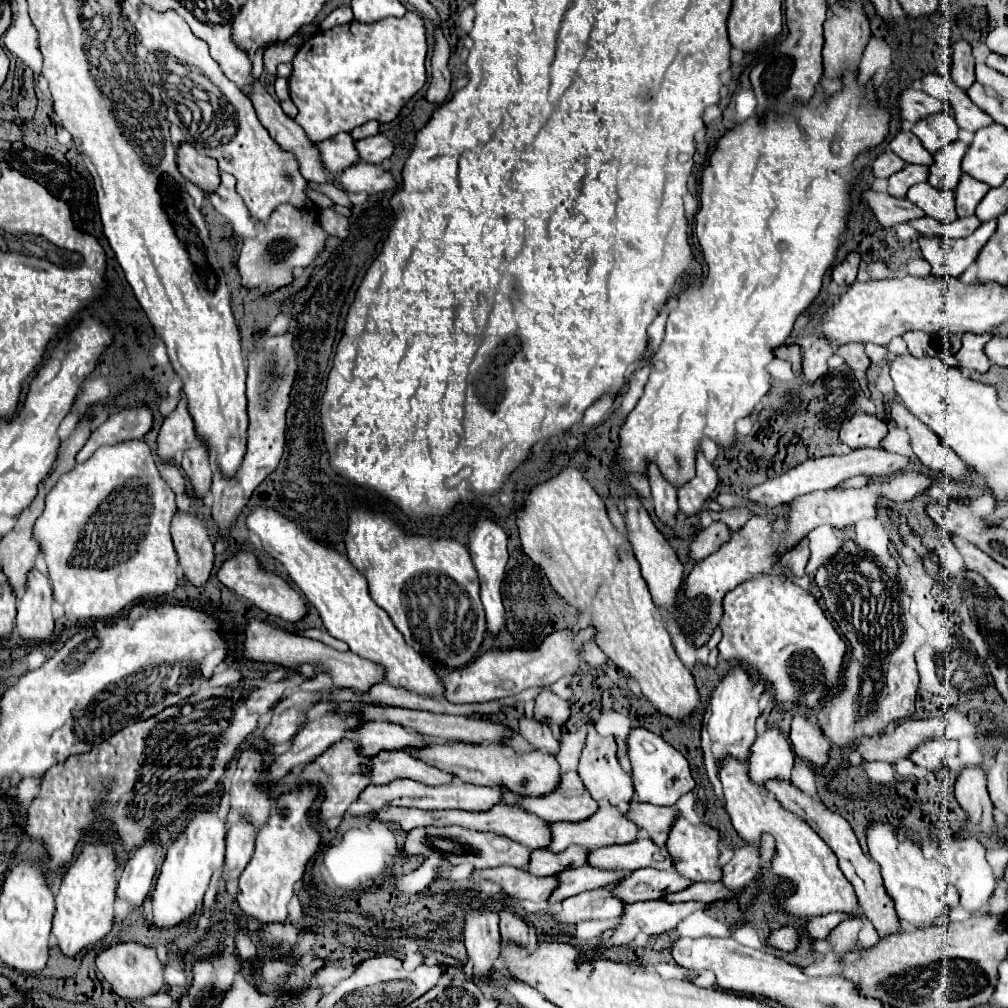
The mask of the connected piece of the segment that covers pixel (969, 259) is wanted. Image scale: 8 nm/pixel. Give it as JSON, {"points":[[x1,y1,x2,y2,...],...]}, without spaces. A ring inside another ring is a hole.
{"points":[[996,220,982,222,970,236,946,240,942,236,920,236,920,252,932,264,936,276,960,276,980,254,986,242,996,232]]}

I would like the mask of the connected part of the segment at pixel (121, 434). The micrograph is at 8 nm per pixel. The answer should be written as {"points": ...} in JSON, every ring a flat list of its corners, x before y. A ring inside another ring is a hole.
{"points":[[140,404,134,410,122,410,112,414,98,430,92,432,84,448,78,452,76,462,88,460,100,446,114,446,126,440,140,440,152,426,152,412]]}

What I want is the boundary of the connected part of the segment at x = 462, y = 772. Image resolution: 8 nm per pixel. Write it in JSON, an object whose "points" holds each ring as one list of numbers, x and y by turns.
{"points":[[444,742,444,744,428,744,420,748,408,748,412,758,418,758,430,766,436,766,444,772,458,776,462,782,482,784,482,786,508,786,516,794,540,796,548,794,558,786,558,762,554,756,544,752,528,750,524,754,516,754,510,746,500,744,466,744,466,742]]}

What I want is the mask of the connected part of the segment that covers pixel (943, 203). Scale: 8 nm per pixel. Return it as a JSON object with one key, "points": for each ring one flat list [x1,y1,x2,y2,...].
{"points":[[924,182,912,186,906,198,940,222,952,222,958,218,954,210,954,192,950,190,936,190,932,184]]}

